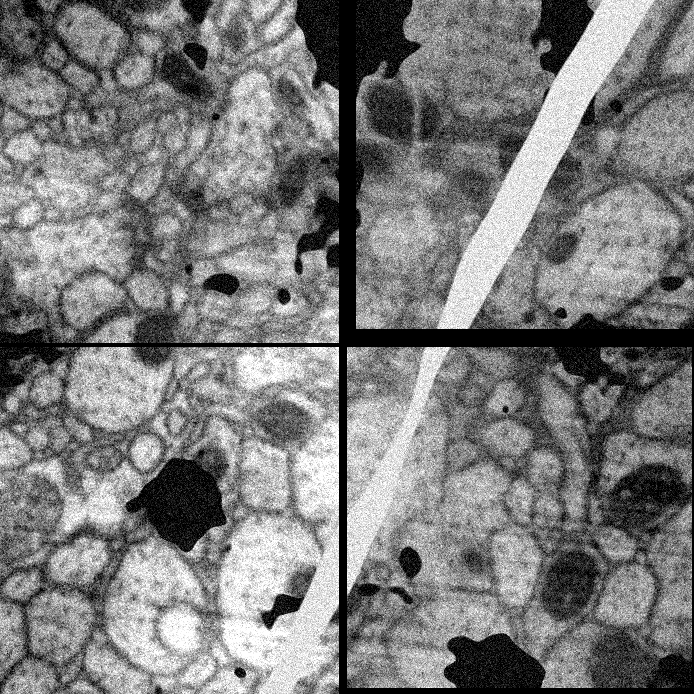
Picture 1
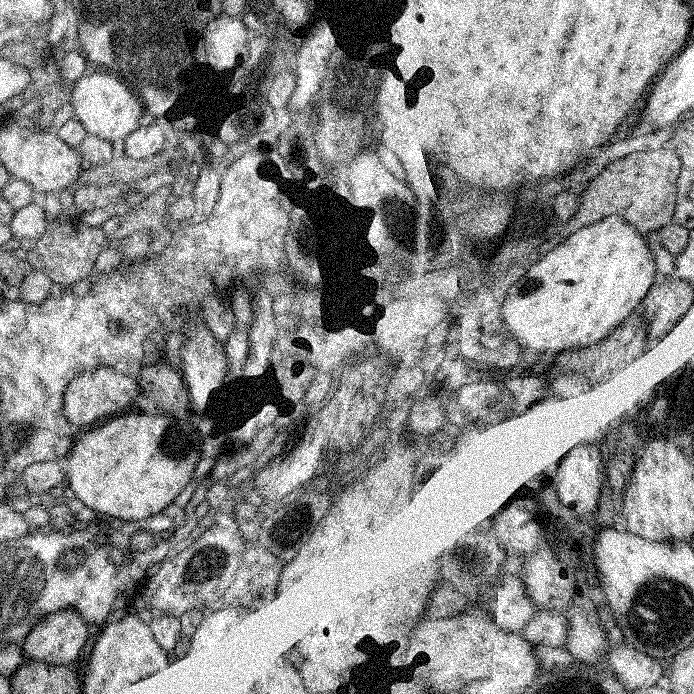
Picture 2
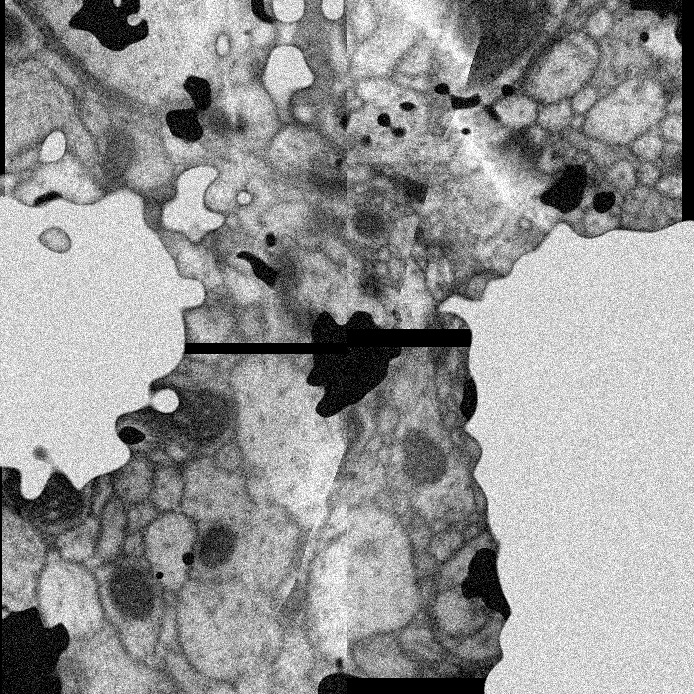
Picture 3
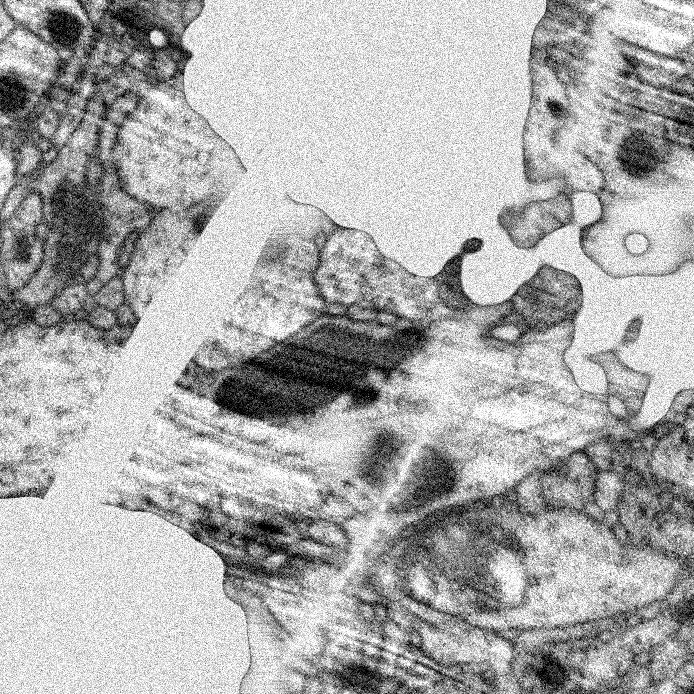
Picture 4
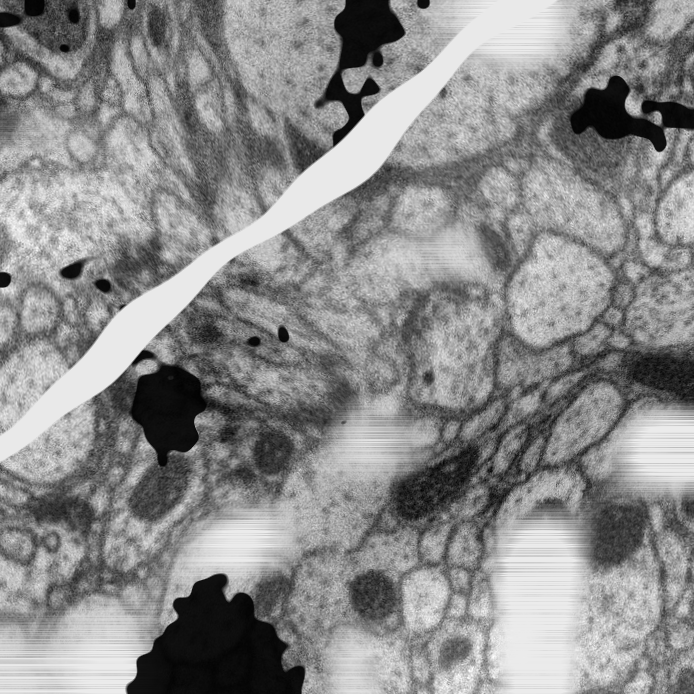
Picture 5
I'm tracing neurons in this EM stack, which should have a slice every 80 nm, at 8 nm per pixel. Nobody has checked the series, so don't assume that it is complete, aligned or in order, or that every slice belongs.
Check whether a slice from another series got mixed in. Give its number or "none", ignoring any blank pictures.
4

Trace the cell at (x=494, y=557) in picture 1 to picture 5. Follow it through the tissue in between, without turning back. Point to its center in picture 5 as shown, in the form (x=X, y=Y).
(x=427, y=593)

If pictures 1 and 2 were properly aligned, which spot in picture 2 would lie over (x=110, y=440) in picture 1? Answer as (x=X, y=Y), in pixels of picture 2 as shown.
(x=106, y=523)

